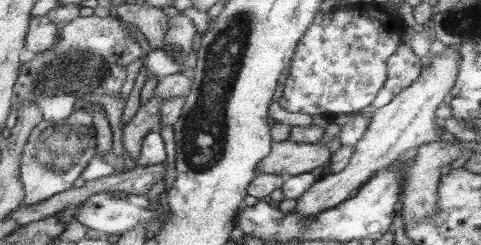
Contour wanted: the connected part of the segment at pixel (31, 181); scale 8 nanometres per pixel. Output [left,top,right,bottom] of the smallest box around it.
[19,107,99,205]

